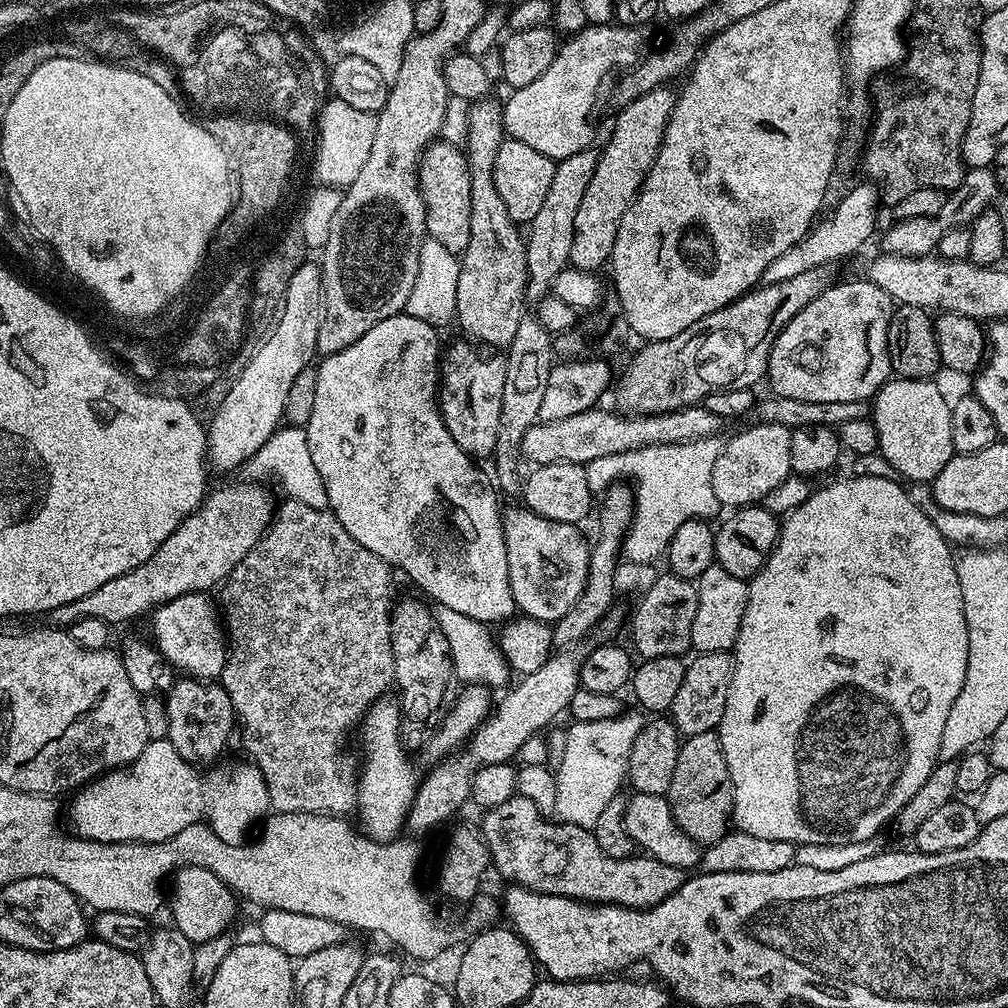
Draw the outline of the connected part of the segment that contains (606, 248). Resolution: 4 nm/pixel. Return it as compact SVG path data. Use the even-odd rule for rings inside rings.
M661 86L643 92L638 98L627 101L624 109L616 116L616 125L612 128L612 137L604 144L604 149L599 149L594 166L594 178L590 178L590 186L586 186L586 194L579 203L578 214L575 215L574 244L570 249L570 264L573 268L581 268L587 272L599 273L600 267L607 265L612 258L614 242L618 238L618 230L626 210L635 201L644 184L644 173L652 169L654 158L660 149L664 131L668 125L670 114L676 105L677 93L671 92L671 87Z

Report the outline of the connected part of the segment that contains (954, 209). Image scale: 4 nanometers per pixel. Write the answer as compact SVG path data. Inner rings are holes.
M991 167L968 168L966 186L961 186L951 193L936 216L930 218L910 218L896 220L893 228L884 236L883 251L889 256L931 256L939 249L940 239L952 228L971 225L987 208L993 207L1001 195L1000 184L992 173ZM997 195L997 196L996 196Z

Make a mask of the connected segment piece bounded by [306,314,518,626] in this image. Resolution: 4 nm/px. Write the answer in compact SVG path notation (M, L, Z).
M407 314L382 318L382 322L378 322L378 326L370 326L370 330L366 330L366 334L358 338L358 342L354 342L341 352L329 353L323 359L325 361L320 368L315 369L317 386L315 387L314 410L306 427L310 458L318 474L322 474L322 482L326 486L328 508L336 515L338 522L346 526L346 534L350 534L354 542L362 542L366 550L378 554L378 558L382 558L393 569L401 568L430 599L437 600L435 603L439 607L458 610L458 614L467 614L478 622L496 626L513 619L518 612L516 599L510 586L510 570L504 541L504 521L499 500L501 497L498 495L498 488L493 477L489 473L487 476L476 465L479 463L473 457L465 454L462 446L454 442L454 438L450 438L450 430L444 424L438 399L442 343L440 344L440 336L436 331L438 328L435 323Z

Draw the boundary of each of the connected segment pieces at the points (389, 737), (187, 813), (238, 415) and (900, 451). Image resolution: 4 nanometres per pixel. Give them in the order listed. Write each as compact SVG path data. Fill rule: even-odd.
M388 698L375 700L365 712L358 725L360 748L364 751L364 764L358 768L356 802L358 805L359 827L364 835L379 844L386 844L397 839L396 836L406 824L408 809L416 796L418 772L412 769L412 760L400 742L400 705L388 701Z
M167 738L149 739L135 762L88 781L71 797L71 831L81 840L107 844L167 844L186 826L205 824L222 842L245 843L270 805L260 771L251 762L243 763L201 770L186 762Z
M305 262L298 266L290 286L286 286L284 304L280 316L276 319L274 330L258 354L243 364L235 387L226 394L220 404L215 405L216 413L212 421L207 421L208 450L206 460L213 469L220 472L232 472L243 465L258 450L262 450L276 429L284 420L284 407L290 386L293 386L298 374L307 369L311 360L318 356L318 330L324 317L324 283L320 277L319 263Z
M892 378L880 387L870 404L870 419L878 434L879 453L890 462L893 473L908 482L935 480L942 466L954 455L954 438L950 438L952 405L936 383L935 379Z

